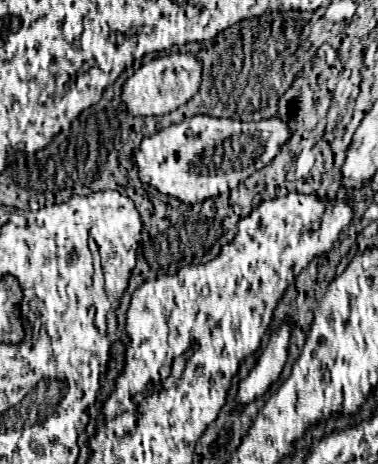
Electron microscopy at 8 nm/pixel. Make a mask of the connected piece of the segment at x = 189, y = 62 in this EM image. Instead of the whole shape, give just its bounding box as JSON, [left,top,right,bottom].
[123,54,201,116]

